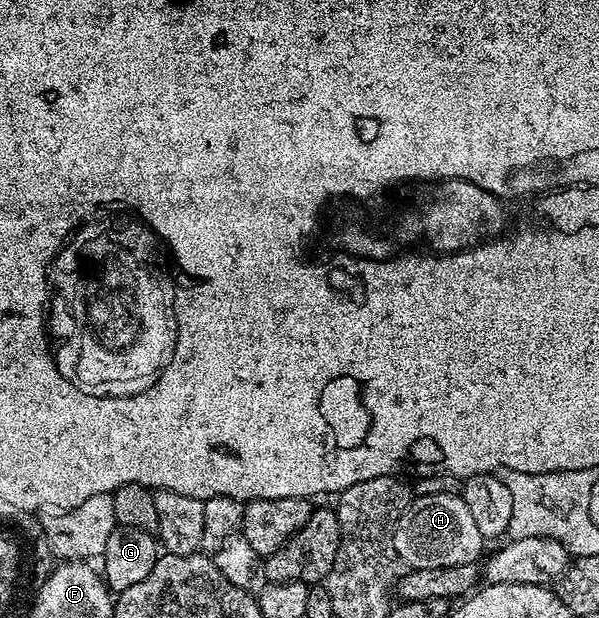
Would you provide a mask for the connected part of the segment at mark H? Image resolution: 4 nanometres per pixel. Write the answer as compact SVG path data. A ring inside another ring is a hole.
M451 494L416 497L394 526L397 559L409 568L442 568L471 564L482 559L481 547L486 547L486 544L485 537L479 534L465 503L460 496Z

